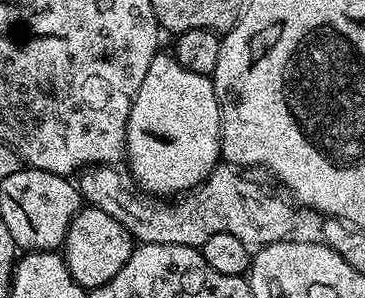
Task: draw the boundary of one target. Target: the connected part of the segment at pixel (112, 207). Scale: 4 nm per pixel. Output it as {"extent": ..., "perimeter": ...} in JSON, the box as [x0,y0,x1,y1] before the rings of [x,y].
{"extent":[79,162,294,249],"perimeter":[[[218,162],[200,185],[172,201],[139,193],[133,176],[117,170],[121,169],[113,165],[84,168],[79,175],[79,190],[86,204],[115,217],[115,221],[126,227],[138,244],[187,245],[201,249],[212,234],[229,233],[247,248],[260,249],[292,236],[289,234],[293,231],[294,204],[280,190],[272,191],[253,173],[235,163]]]}

